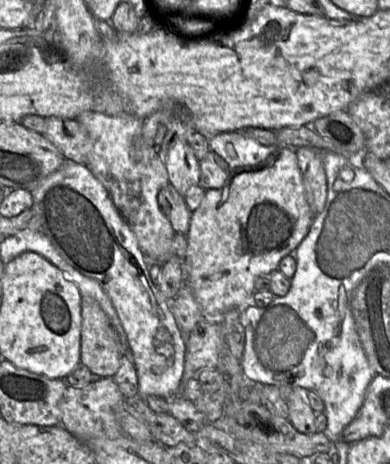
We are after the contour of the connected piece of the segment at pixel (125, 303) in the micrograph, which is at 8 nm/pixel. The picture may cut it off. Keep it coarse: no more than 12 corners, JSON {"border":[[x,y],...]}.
{"border":[[65,159],[31,192],[42,231],[98,282],[138,397],[177,396],[186,343],[105,187]]}

